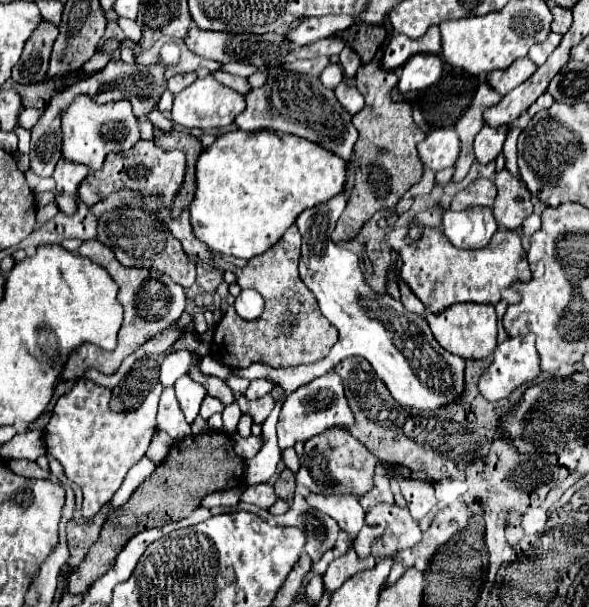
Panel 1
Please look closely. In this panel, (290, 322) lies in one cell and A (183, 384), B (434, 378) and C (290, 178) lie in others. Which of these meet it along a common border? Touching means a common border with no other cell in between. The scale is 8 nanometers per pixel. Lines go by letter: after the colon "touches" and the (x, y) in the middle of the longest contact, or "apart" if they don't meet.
A: apart
B: touches (318, 309)
C: touches (279, 239)

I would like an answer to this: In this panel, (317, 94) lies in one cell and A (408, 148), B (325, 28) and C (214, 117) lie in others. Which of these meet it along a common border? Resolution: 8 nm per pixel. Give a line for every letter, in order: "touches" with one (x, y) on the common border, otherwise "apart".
A: touches (356, 138)
B: apart
C: touches (242, 110)

